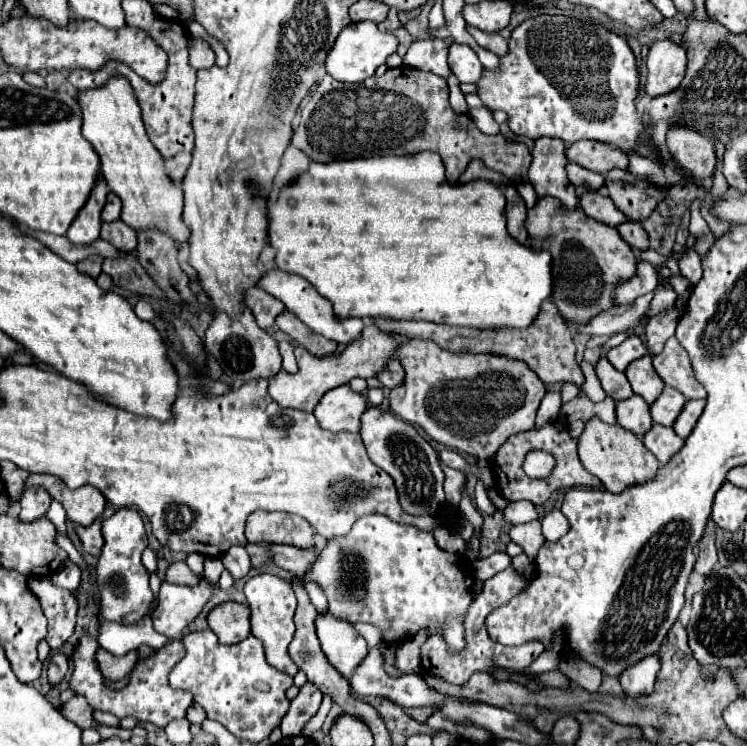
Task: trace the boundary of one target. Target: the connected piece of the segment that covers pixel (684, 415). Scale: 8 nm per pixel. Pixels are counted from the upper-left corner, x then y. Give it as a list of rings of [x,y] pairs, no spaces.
[[[689,400],[689,402],[683,406],[681,414],[677,416],[677,420],[675,420],[675,424],[673,424],[675,434],[681,436],[681,438],[687,438],[687,436],[691,434],[691,430],[695,428],[699,416],[703,414],[703,408],[705,408],[705,400]]]

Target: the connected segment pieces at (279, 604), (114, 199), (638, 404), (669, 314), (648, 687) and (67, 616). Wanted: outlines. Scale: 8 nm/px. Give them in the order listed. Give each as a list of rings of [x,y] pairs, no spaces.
[[[257,574],[245,584],[245,596],[247,596],[249,608],[251,608],[251,634],[263,642],[267,662],[271,666],[275,666],[277,670],[281,670],[289,676],[295,676],[299,672],[299,668],[295,666],[295,662],[291,660],[291,656],[287,652],[287,646],[293,640],[293,632],[295,632],[293,614],[297,608],[297,600],[295,600],[291,584],[273,574]]]
[[[111,192],[107,196],[107,204],[105,204],[103,212],[101,212],[101,218],[103,218],[103,222],[113,222],[113,220],[119,218],[119,214],[121,214],[121,198]]]
[[[637,394],[627,398],[627,400],[621,400],[617,402],[617,424],[631,430],[633,434],[645,434],[653,420],[651,420],[651,414],[649,414],[649,404],[643,402],[643,398],[639,398]]]
[[[673,306],[647,320],[645,336],[647,336],[647,346],[653,354],[659,354],[663,350],[665,342],[675,334],[675,326],[677,326],[679,318],[681,318],[681,312]]]
[[[653,654],[649,658],[643,658],[643,662],[631,666],[629,670],[625,670],[619,676],[625,696],[627,698],[641,698],[641,696],[651,694],[657,672],[659,672],[659,658],[657,658],[657,654]]]
[[[29,578],[29,588],[39,598],[43,612],[49,620],[47,644],[51,650],[59,650],[75,630],[75,614],[79,602],[71,590],[51,584],[51,578]]]

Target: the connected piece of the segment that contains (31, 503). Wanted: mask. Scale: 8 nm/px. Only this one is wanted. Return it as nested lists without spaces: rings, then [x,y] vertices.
[[[29,488],[27,492],[23,492],[19,504],[21,504],[19,520],[21,522],[35,522],[47,514],[49,504],[51,504],[51,496],[43,488]]]

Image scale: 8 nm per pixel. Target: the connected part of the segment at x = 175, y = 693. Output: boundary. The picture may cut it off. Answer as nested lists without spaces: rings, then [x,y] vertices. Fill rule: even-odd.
[[[83,636],[79,640],[79,646],[75,648],[75,652],[71,656],[71,660],[75,664],[75,670],[73,670],[71,684],[69,684],[77,694],[85,696],[95,710],[111,712],[117,718],[133,716],[139,722],[151,722],[151,724],[155,724],[159,728],[165,728],[171,720],[185,718],[187,708],[193,704],[193,696],[189,692],[185,692],[185,690],[173,690],[169,686],[169,680],[167,680],[169,672],[175,668],[175,664],[185,654],[185,646],[183,646],[181,640],[175,640],[175,642],[167,644],[167,646],[163,646],[161,650],[157,650],[155,656],[151,656],[151,658],[147,658],[143,662],[137,662],[129,684],[119,692],[113,692],[103,684],[103,676],[97,670],[97,662],[95,662],[95,652],[97,650],[99,650],[99,644],[97,644],[95,638]]]

